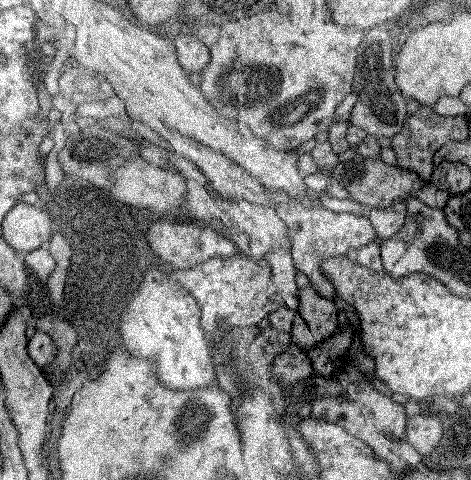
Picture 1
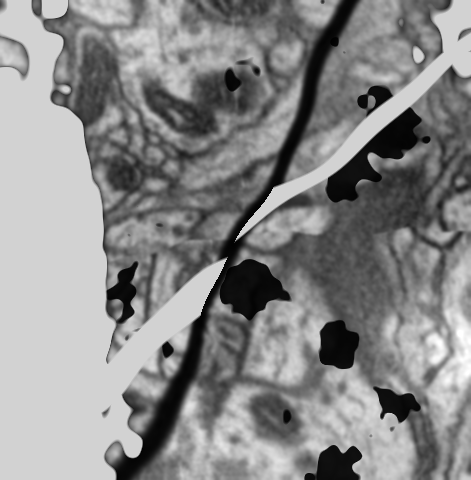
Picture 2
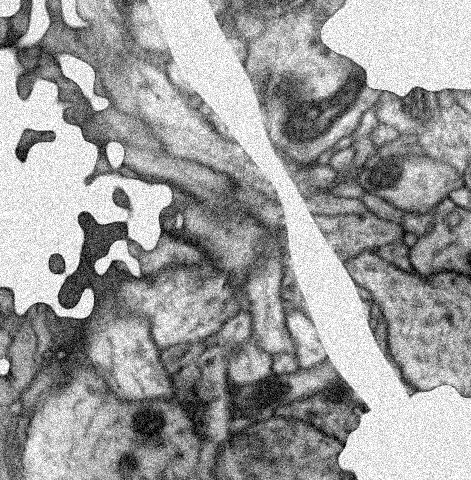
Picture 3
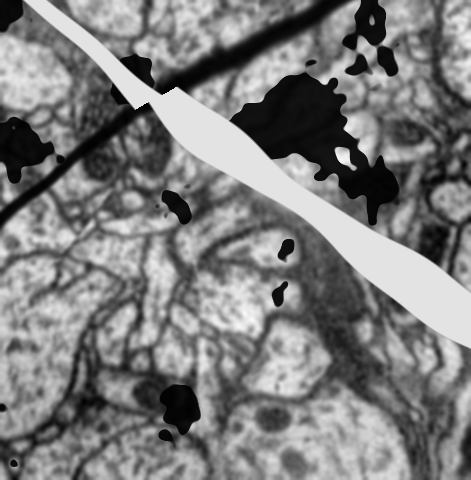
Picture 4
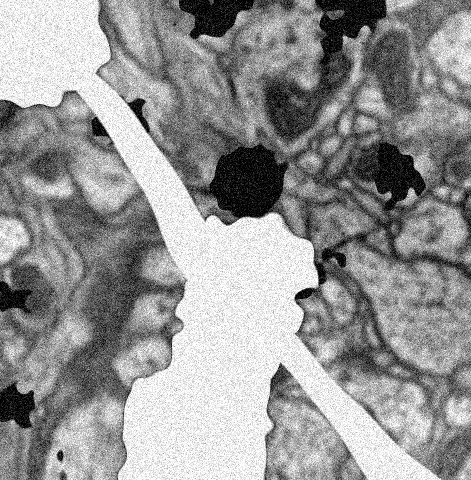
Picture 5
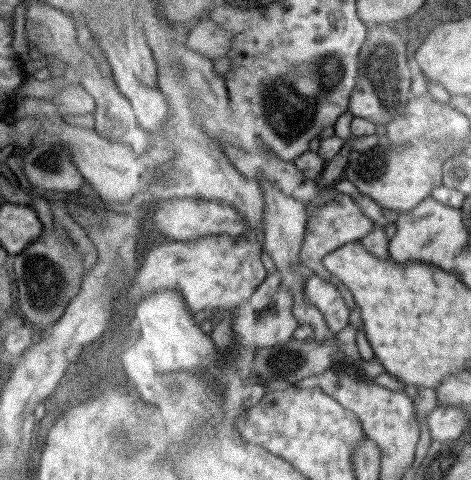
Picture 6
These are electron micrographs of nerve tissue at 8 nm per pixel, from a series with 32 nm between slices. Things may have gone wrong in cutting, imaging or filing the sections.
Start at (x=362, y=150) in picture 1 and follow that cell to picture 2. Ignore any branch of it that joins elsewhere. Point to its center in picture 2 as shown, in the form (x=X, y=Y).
(x=107, y=150)

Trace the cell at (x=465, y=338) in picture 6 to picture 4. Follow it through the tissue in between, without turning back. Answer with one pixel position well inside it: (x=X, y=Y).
(x=12, y=365)

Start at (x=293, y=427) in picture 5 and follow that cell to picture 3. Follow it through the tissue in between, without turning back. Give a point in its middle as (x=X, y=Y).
(x=301, y=469)

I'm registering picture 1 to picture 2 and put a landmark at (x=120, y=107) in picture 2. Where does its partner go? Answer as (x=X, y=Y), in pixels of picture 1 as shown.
(x=351, y=105)

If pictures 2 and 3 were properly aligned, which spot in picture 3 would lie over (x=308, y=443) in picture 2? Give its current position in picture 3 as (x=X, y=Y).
(x=125, y=442)

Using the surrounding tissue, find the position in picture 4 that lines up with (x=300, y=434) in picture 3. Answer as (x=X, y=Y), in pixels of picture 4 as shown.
(x=125, y=447)

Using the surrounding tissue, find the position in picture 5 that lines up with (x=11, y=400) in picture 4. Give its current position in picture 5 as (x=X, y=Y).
(x=438, y=345)

